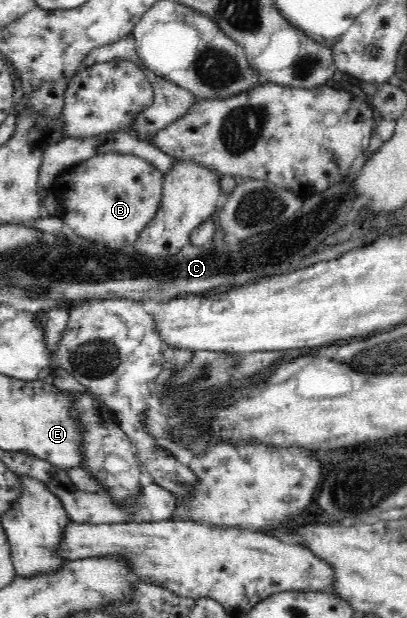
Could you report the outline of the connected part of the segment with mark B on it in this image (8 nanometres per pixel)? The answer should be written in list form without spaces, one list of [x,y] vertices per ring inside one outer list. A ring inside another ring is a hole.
[[[95,154],[73,168],[77,192],[71,192],[62,220],[75,234],[111,250],[132,246],[158,210],[163,180],[158,168],[134,154]]]

